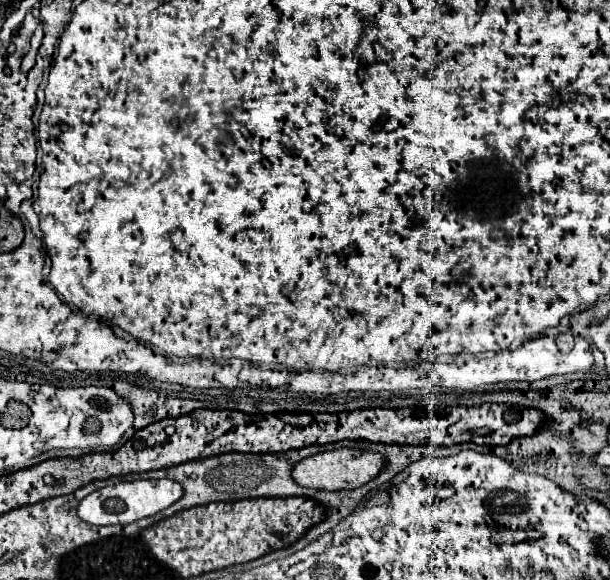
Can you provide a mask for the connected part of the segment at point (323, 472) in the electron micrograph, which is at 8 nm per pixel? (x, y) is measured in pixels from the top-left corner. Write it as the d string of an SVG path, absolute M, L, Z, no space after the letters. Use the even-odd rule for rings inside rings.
M341 447L341 449L317 453L317 455L311 455L303 461L299 461L299 465L293 467L293 477L303 487L325 489L325 491L341 491L341 489L357 489L357 487L369 483L383 469L385 469L385 457L381 453Z

